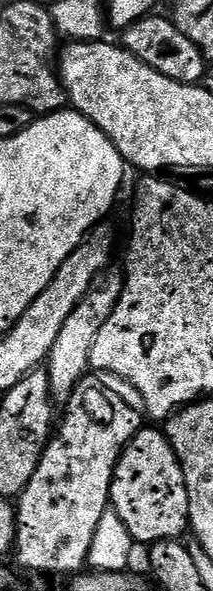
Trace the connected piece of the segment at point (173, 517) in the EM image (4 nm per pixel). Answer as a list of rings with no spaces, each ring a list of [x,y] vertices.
[[[142,428],[129,441],[113,473],[109,504],[137,544],[152,544],[168,538],[180,539],[181,533],[190,529],[189,497],[183,468],[164,429]]]

